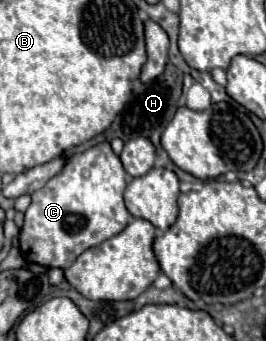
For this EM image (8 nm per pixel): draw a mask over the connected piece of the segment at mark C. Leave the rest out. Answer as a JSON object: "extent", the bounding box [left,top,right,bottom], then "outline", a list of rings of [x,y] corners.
{"extent":[19,141,131,269],"outline":[[[107,141],[69,157],[61,173],[31,195],[31,205],[25,211],[25,223],[19,233],[23,257],[43,267],[67,269],[83,251],[121,233],[131,219],[123,203],[125,185],[127,173]]]}

